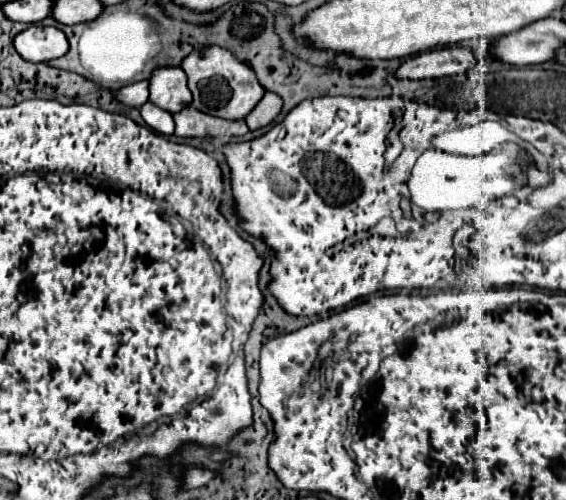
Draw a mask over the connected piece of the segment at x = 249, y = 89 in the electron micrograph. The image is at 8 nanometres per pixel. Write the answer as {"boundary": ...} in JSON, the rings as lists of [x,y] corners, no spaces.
{"boundary":[[[206,45],[204,49],[192,51],[182,59],[180,67],[188,77],[188,89],[192,91],[192,107],[222,119],[244,119],[248,111],[262,99],[264,89],[260,87],[256,73],[248,63],[240,61],[232,51],[220,45]]]}

